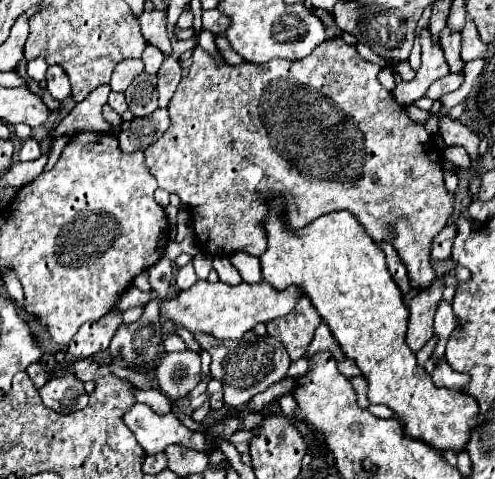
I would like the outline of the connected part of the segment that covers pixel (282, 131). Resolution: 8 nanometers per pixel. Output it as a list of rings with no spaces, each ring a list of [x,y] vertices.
[[[342,38],[336,40],[328,40],[324,44],[320,44],[320,48],[316,48],[310,56],[302,58],[302,60],[284,60],[284,58],[272,58],[270,62],[264,64],[252,64],[252,62],[244,62],[240,66],[232,66],[226,60],[214,60],[214,56],[210,52],[206,52],[204,48],[196,46],[194,48],[194,56],[192,56],[192,66],[190,66],[190,74],[178,84],[178,90],[174,92],[170,104],[168,104],[168,114],[170,114],[170,128],[162,134],[160,140],[156,140],[152,146],[146,148],[146,164],[152,172],[152,176],[158,180],[158,186],[170,194],[178,194],[182,204],[188,206],[192,220],[194,220],[194,234],[196,234],[196,242],[198,248],[202,252],[208,252],[212,256],[230,256],[236,250],[248,252],[252,256],[262,256],[266,250],[266,232],[262,228],[262,218],[268,214],[268,206],[264,204],[264,200],[260,200],[262,194],[280,194],[286,202],[286,214],[284,220],[292,230],[298,230],[306,224],[310,224],[312,220],[316,220],[322,214],[330,214],[334,210],[348,210],[350,214],[354,214],[358,218],[358,222],[366,228],[366,232],[370,234],[370,238],[374,242],[390,242],[396,252],[400,254],[402,262],[406,264],[408,270],[408,278],[412,282],[412,288],[416,290],[426,290],[434,284],[436,280],[436,272],[432,268],[432,258],[430,258],[430,250],[432,250],[432,240],[434,236],[438,236],[438,232],[446,226],[448,222],[448,214],[452,214],[452,200],[454,196],[446,190],[444,186],[444,174],[442,174],[442,156],[436,148],[434,138],[426,132],[424,124],[420,122],[412,122],[406,114],[406,108],[400,106],[392,92],[388,92],[386,88],[380,86],[378,82],[378,72],[382,66],[372,64],[368,60],[364,60],[358,50],[354,46],[348,46]]]

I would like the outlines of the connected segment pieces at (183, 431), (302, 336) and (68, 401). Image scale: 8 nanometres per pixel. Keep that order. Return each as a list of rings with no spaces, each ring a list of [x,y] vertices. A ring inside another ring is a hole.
[[[136,404],[124,414],[124,422],[136,434],[138,444],[146,454],[158,454],[170,444],[192,448],[196,452],[212,454],[216,448],[206,440],[206,434],[190,432],[176,414],[160,416],[146,404]]]
[[[302,296],[296,304],[296,308],[280,318],[280,320],[272,320],[266,324],[268,334],[274,336],[276,340],[280,340],[284,344],[284,348],[288,350],[288,356],[292,360],[298,360],[302,356],[306,356],[306,350],[312,342],[314,330],[320,326],[322,318],[316,312],[316,308],[312,306],[308,296]]]
[[[64,374],[60,378],[52,378],[40,390],[42,402],[56,412],[76,412],[86,408],[88,394],[84,384],[74,374]]]

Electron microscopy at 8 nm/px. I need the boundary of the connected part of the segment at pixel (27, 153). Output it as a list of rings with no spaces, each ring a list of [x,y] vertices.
[[[26,140],[18,152],[18,160],[36,160],[42,156],[42,148],[36,140]]]

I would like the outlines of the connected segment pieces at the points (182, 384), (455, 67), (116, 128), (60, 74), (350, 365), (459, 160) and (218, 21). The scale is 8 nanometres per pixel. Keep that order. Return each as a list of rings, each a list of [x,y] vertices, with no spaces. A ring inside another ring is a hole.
[[[192,350],[166,352],[156,366],[158,388],[172,400],[188,396],[202,378],[200,356]]]
[[[448,26],[440,32],[440,44],[444,48],[450,72],[462,72],[464,62],[460,58],[460,32],[458,30],[450,30]]]
[[[108,104],[104,106],[104,118],[106,118],[106,122],[110,124],[112,132],[114,132],[114,134],[120,134],[120,130],[122,130],[122,118],[120,118]]]
[[[58,64],[48,66],[46,84],[48,84],[48,92],[56,100],[60,100],[62,104],[70,98],[70,82],[68,82],[68,76],[66,76],[66,72],[64,72],[62,66],[58,66]]]
[[[348,359],[338,363],[338,370],[346,378],[352,378],[361,374],[355,362]]]
[[[452,146],[444,149],[442,156],[444,160],[450,161],[462,169],[467,169],[472,164],[470,156],[466,150],[460,146]]]
[[[204,10],[202,14],[202,26],[208,28],[212,34],[220,34],[224,32],[224,28],[230,26],[230,20],[226,14],[222,14],[220,10]]]

